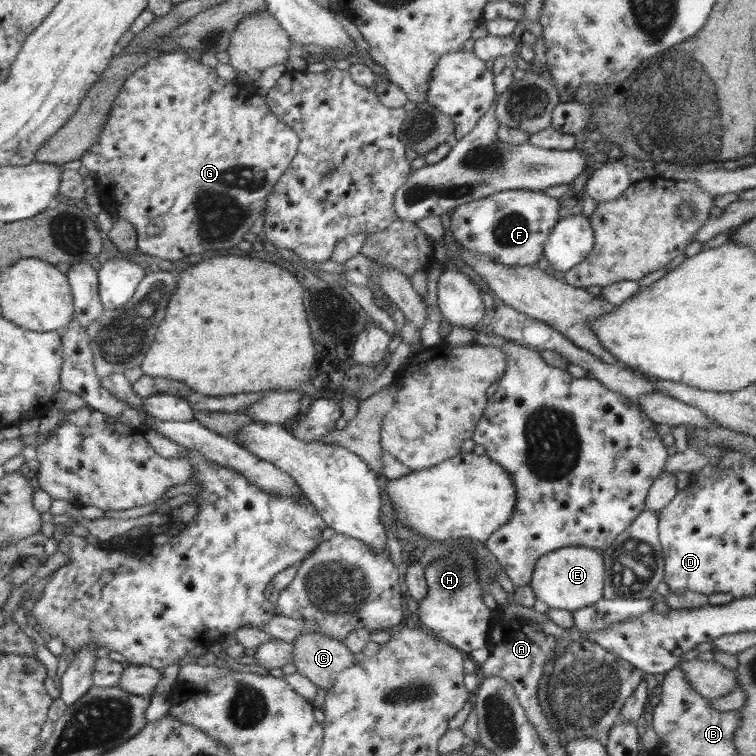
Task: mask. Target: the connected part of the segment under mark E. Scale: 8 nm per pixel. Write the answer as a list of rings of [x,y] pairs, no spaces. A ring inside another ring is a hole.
[[[586,546],[561,547],[537,560],[530,585],[534,595],[549,609],[572,611],[591,606],[602,597],[603,579],[602,556],[595,549]]]

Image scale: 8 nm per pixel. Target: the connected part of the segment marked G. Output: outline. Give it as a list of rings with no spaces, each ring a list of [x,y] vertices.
[[[173,51],[157,54],[147,64],[138,68],[133,75],[129,75],[123,88],[118,92],[114,107],[111,108],[110,119],[100,134],[98,143],[86,152],[81,163],[91,173],[95,173],[97,192],[102,206],[115,220],[129,220],[138,228],[138,248],[149,256],[157,256],[163,260],[181,260],[185,256],[203,254],[207,250],[229,250],[235,248],[245,234],[255,226],[255,222],[265,216],[269,196],[274,194],[274,188],[279,180],[286,175],[287,170],[294,162],[300,147],[300,136],[282,117],[275,114],[274,109],[267,104],[266,97],[260,96],[257,89],[252,90],[237,86],[237,82],[225,80],[218,75],[216,67],[211,68],[199,60],[189,58],[186,53]]]

